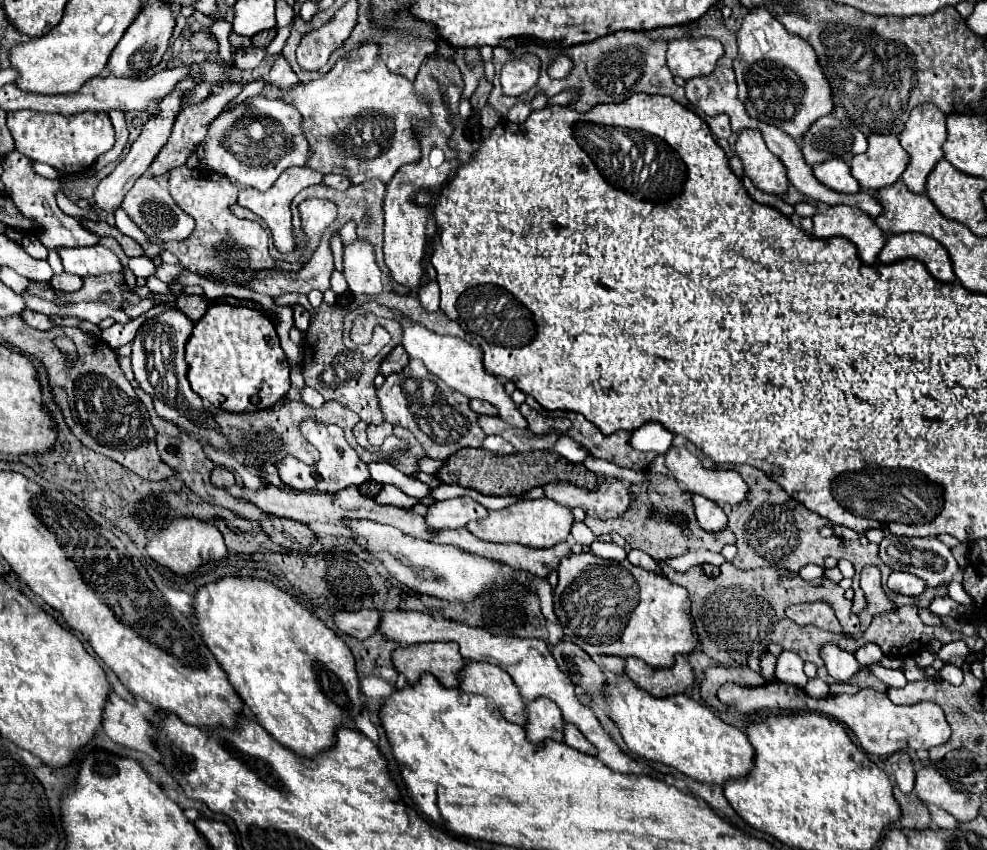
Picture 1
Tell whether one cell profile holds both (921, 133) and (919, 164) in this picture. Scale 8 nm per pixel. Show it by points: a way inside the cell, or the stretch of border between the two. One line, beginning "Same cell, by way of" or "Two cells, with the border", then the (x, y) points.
Same cell, by way of (915, 150)

